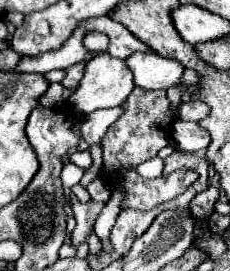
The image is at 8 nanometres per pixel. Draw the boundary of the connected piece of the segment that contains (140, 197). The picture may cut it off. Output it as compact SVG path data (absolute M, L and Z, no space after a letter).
M135 88L129 98L123 104L125 112L119 116L117 122L111 124L107 134L101 140L103 146L103 168L107 176L107 184L115 182L115 186L125 190L125 196L121 200L121 210L133 208L133 210L151 210L153 206L167 202L193 184L197 178L195 172L191 170L177 170L169 176L159 176L155 180L145 180L141 178L133 168L149 158L153 158L165 144L171 142L171 108L165 90L141 90Z

